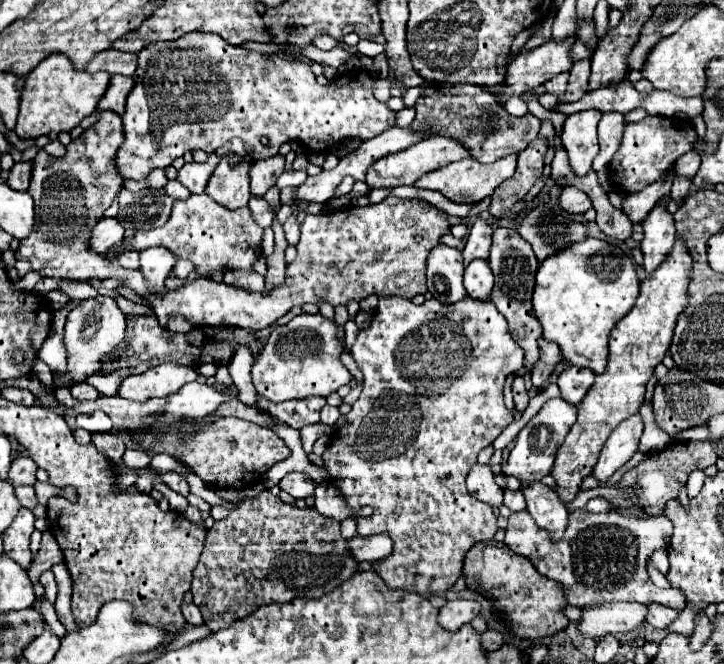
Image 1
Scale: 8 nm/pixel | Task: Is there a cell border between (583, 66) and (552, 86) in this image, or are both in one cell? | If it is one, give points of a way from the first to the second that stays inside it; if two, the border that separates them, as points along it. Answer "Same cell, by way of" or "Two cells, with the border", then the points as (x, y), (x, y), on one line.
Two cells, with the border (548, 96), (558, 98), (565, 96), (564, 92), (566, 92), (566, 88), (568, 87), (568, 80), (570, 79), (569, 72)

